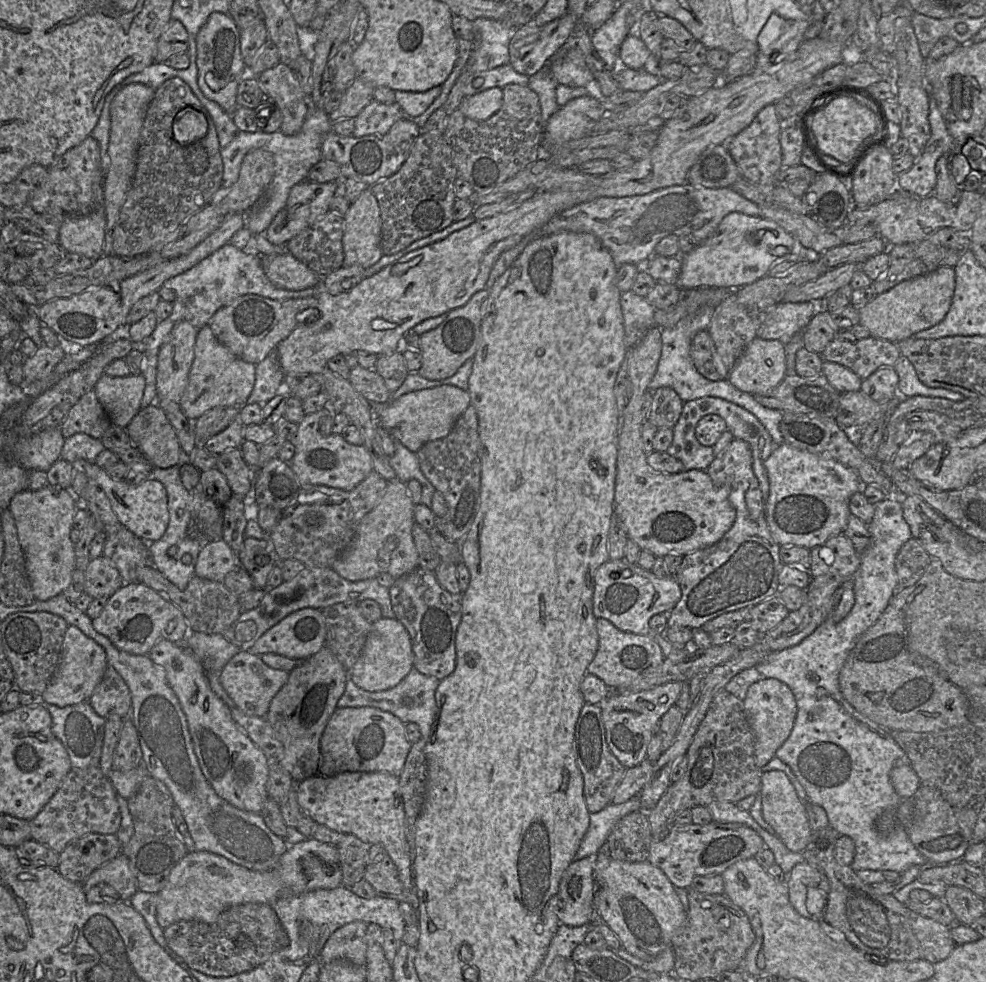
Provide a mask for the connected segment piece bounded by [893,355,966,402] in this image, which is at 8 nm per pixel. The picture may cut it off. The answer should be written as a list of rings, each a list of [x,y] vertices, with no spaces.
[[[902,355],[899,357],[893,368],[899,376],[898,394],[902,398],[926,396],[945,398],[955,402],[964,401],[966,399],[966,397],[960,393],[944,388],[932,388],[924,385],[919,380],[913,364]]]

